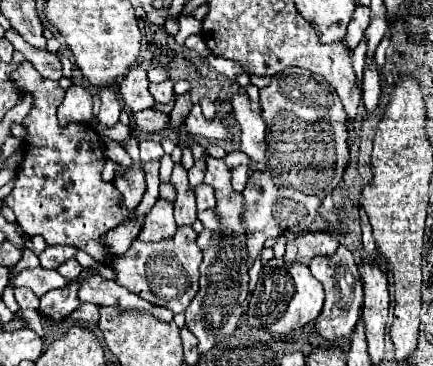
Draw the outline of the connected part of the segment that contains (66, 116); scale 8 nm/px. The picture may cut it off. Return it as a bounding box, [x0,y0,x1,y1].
[57,84,93,126]

